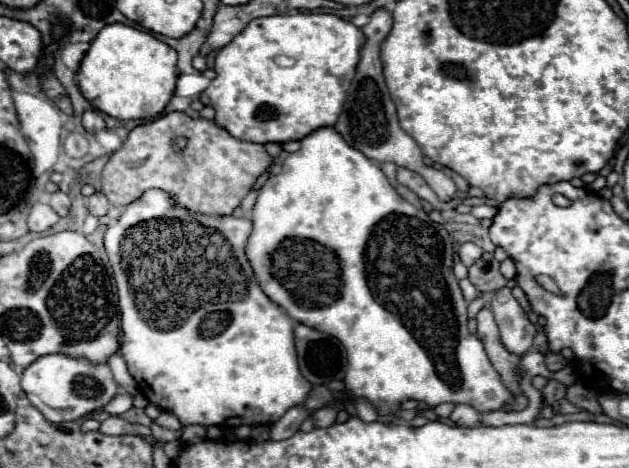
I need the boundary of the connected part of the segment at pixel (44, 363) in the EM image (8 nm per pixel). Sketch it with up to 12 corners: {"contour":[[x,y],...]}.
{"contour":[[48,354],[22,372],[48,422],[76,422],[118,386],[106,364]]}

